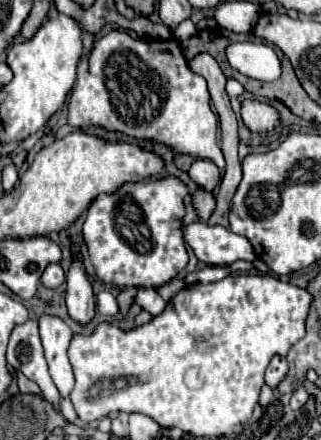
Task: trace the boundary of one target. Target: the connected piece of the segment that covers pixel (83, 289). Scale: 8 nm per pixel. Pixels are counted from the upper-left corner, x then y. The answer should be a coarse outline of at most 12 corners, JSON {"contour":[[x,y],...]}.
{"contour":[[74,240],[74,264],[66,276],[68,314],[86,326],[96,312]]}

